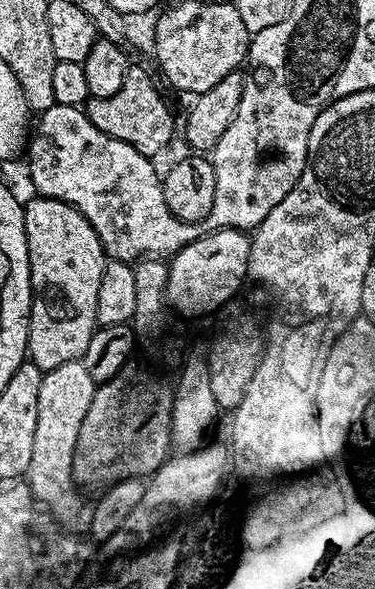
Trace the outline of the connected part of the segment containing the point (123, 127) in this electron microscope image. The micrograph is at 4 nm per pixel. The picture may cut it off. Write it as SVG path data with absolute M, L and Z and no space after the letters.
M127 66L124 85L120 85L120 89L110 97L87 99L84 110L96 129L132 145L147 157L154 157L174 135L174 115L170 112L169 105L162 100L157 85L142 67Z

